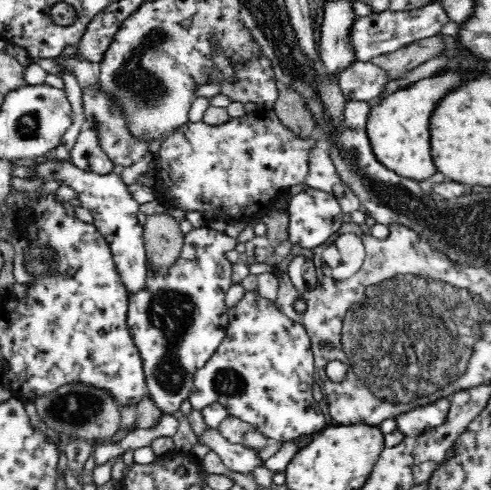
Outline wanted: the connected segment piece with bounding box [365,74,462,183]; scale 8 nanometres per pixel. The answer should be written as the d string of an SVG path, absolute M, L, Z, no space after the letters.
M435 74L412 83L407 88L398 88L371 109L365 128L366 138L375 158L386 170L417 183L436 174L430 158L430 138L426 124L434 108L434 100L438 100L438 96L442 96L450 84L458 84L458 80L462 78L456 74Z

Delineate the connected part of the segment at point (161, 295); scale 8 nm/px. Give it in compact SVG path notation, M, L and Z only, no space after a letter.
M209 226L198 227L185 235L182 256L170 276L148 275L148 288L136 298L130 298L127 312L127 327L140 352L145 372L145 382L152 398L163 412L179 408L193 389L196 371L206 364L225 340L229 327L229 311L225 294L233 286L233 264L226 259L226 252L235 250L236 238L212 230Z

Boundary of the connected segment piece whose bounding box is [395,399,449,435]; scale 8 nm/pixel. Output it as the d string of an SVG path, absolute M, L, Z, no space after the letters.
M442 399L435 403L415 408L410 412L401 414L395 419L397 428L404 435L420 434L420 432L424 432L426 428L432 428L432 426L444 422L448 409L448 399Z

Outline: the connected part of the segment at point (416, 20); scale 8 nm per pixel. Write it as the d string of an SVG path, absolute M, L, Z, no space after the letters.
M431 2L421 8L407 9L406 11L387 9L383 12L360 17L352 29L352 38L356 45L358 60L370 61L375 56L394 52L421 38L433 37L439 33L441 26L447 21L448 17L441 9L440 4Z

